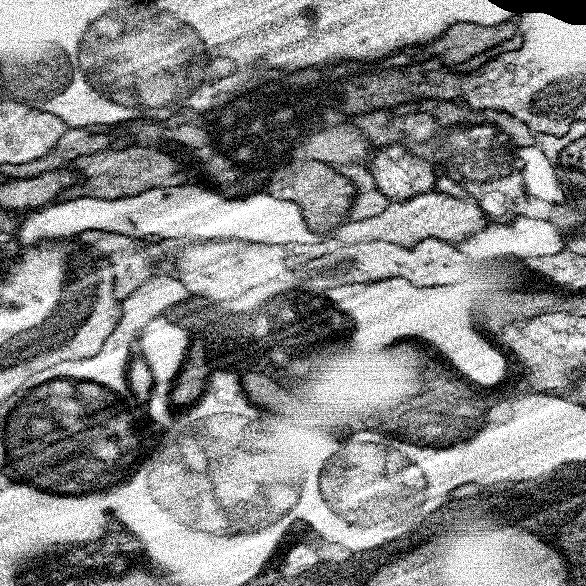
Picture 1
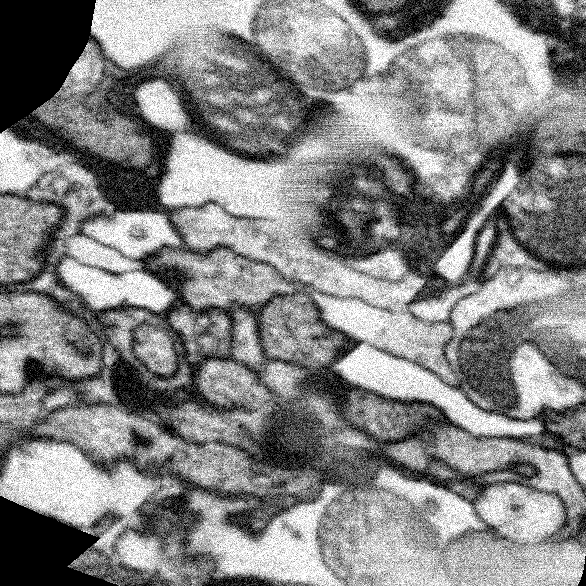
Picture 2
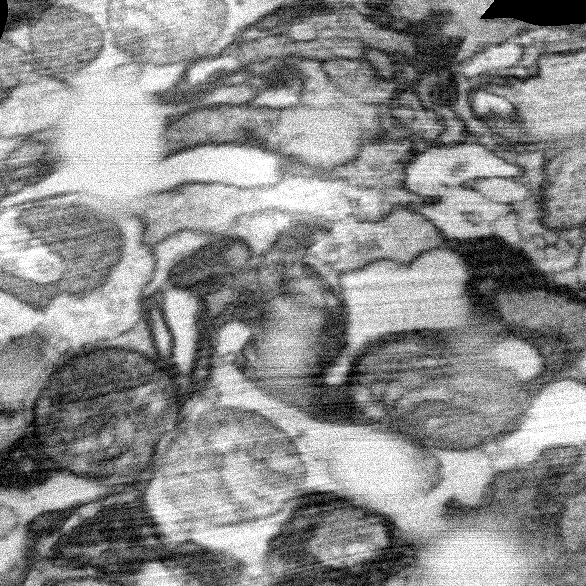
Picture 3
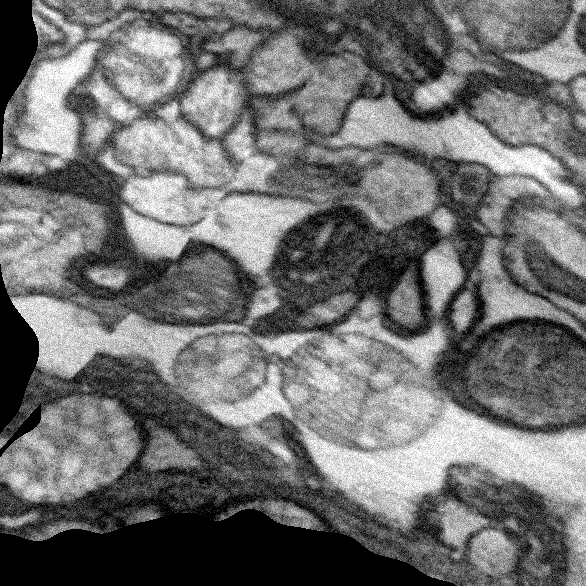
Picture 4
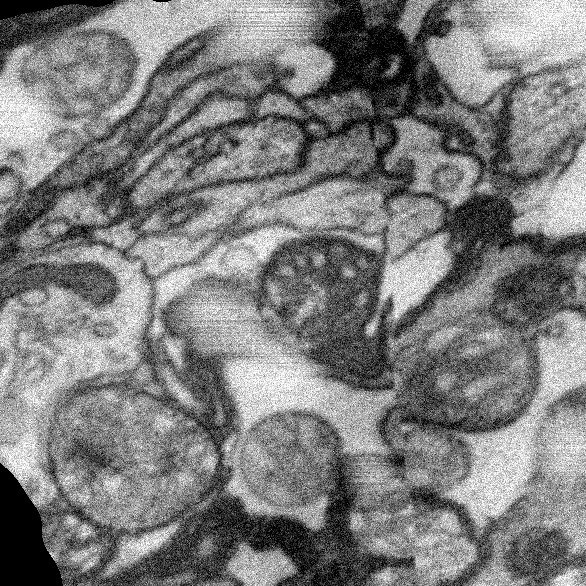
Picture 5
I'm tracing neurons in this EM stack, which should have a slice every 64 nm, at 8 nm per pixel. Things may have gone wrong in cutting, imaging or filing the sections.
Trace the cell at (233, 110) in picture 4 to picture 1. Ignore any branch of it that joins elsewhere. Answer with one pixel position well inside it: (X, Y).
(399, 176)

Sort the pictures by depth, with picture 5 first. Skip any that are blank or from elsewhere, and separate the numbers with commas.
5, 3, 2, 1, 4

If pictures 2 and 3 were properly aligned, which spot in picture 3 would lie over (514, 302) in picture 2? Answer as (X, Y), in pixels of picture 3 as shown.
(97, 306)

